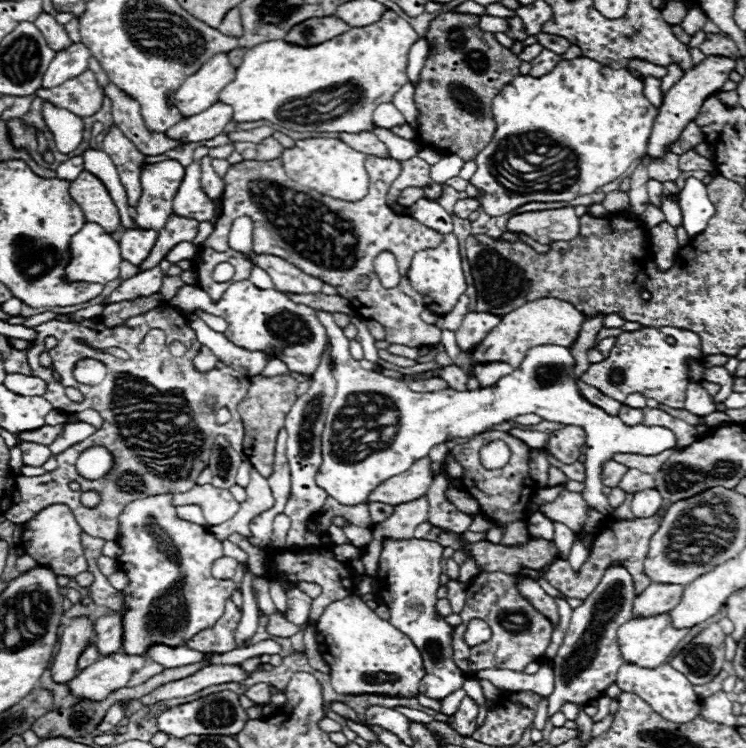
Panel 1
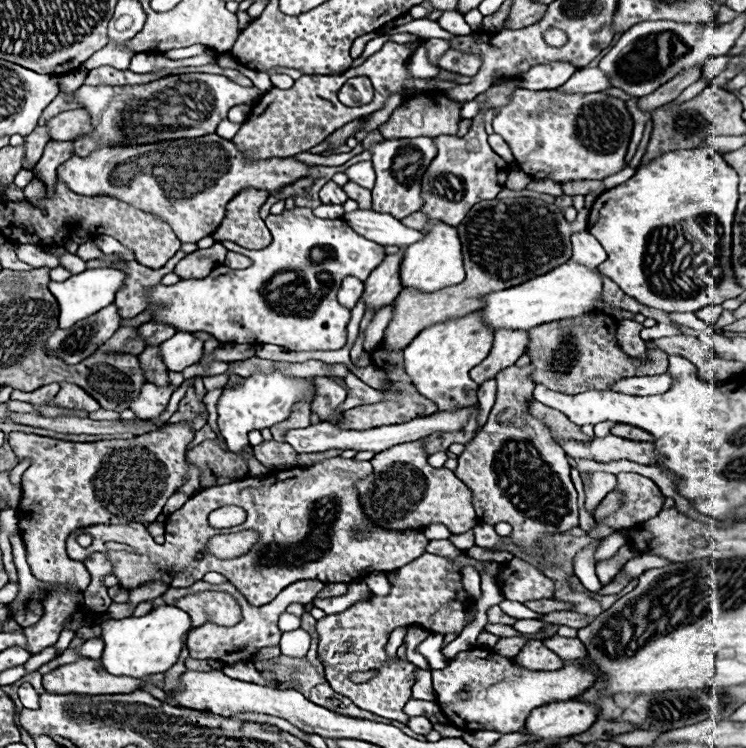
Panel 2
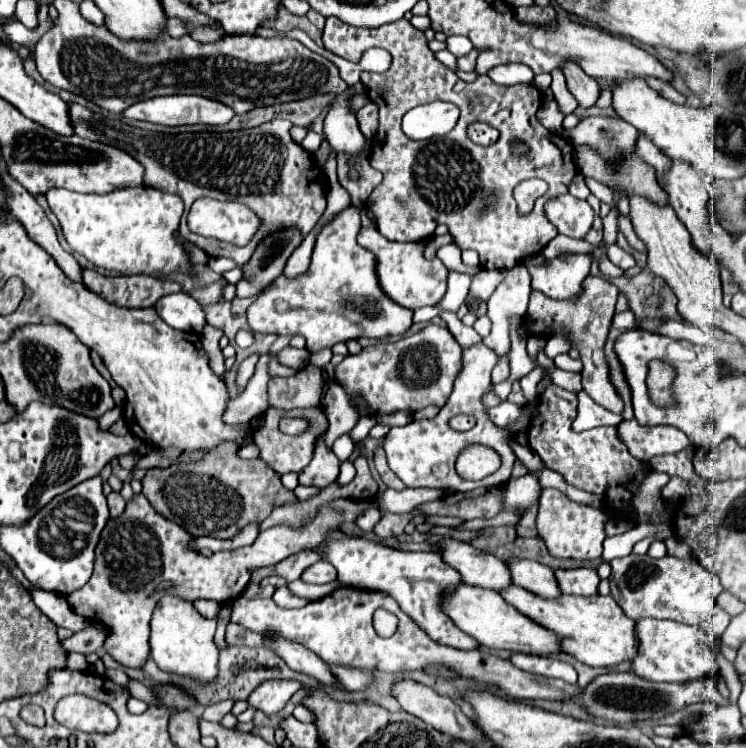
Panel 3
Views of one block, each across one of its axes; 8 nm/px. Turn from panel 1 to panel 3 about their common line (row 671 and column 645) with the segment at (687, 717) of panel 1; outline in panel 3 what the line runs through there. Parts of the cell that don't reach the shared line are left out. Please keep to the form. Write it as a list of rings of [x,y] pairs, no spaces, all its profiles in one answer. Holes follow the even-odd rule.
[[[646,618],[636,622],[636,636],[640,654],[632,662],[632,672],[652,682],[688,682],[718,674],[716,656],[720,652],[720,638],[708,636],[700,624],[680,624],[676,620]]]

